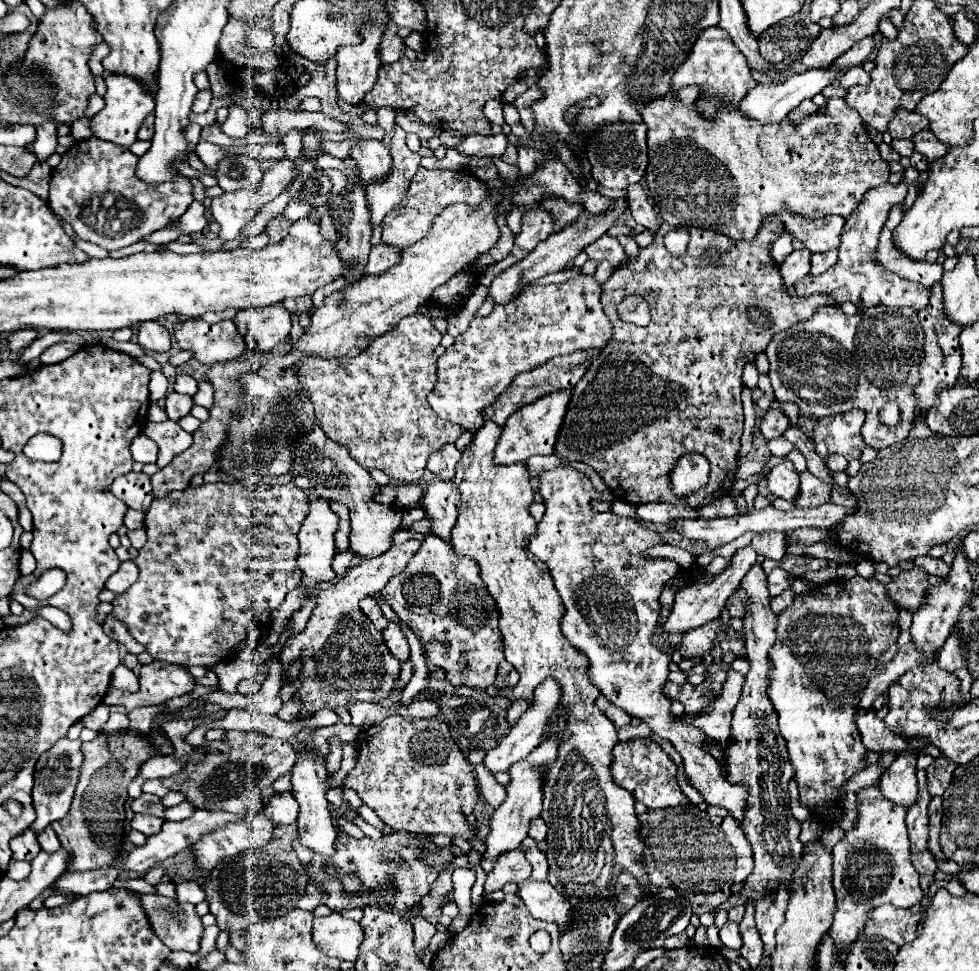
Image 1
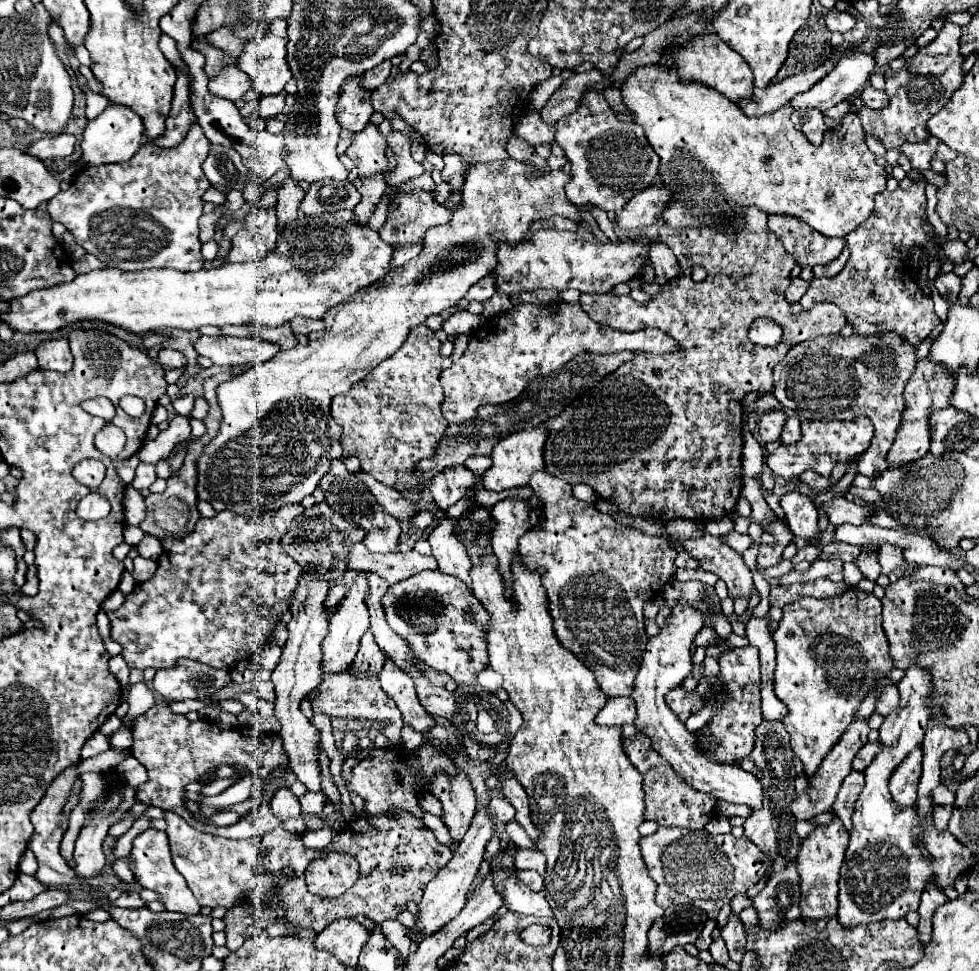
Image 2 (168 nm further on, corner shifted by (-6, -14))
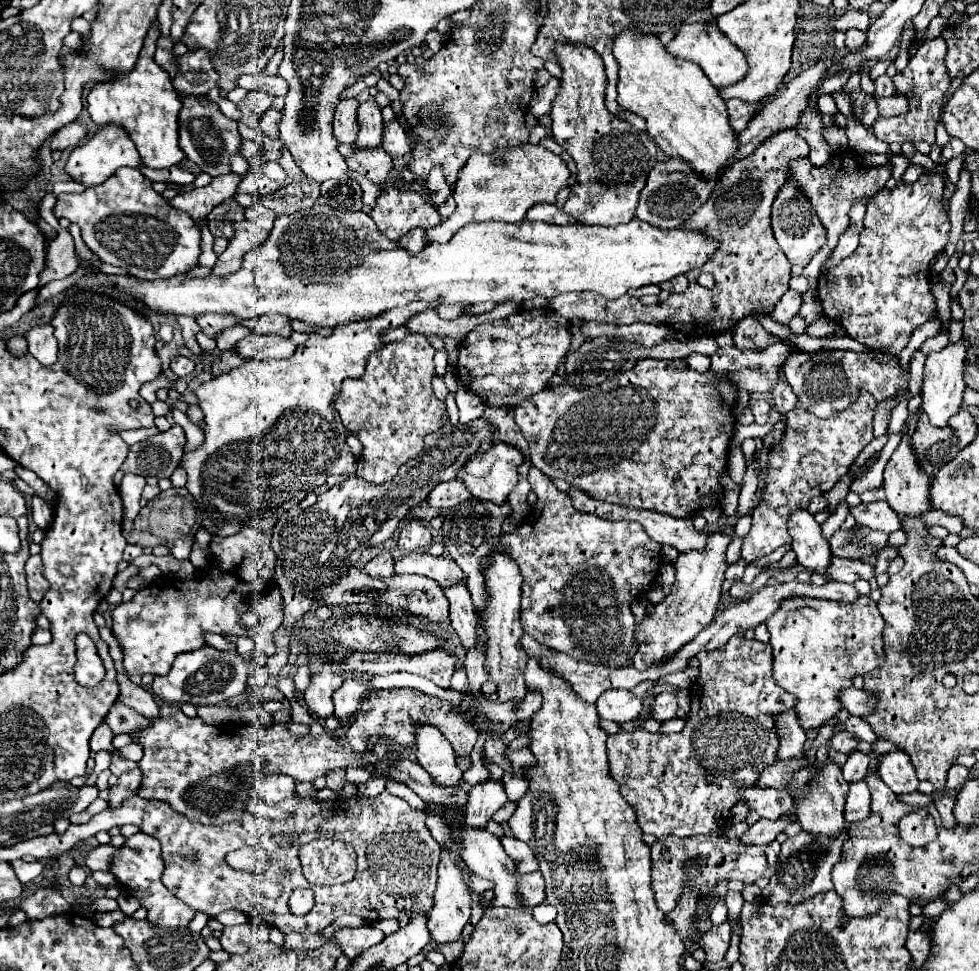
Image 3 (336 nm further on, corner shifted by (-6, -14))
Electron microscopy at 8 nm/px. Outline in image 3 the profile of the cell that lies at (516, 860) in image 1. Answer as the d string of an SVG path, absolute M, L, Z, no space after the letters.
M540 871L534 873L524 873L520 877L520 891L522 891L522 899L526 899L526 907L536 907L540 905L546 895L544 895L544 879Z

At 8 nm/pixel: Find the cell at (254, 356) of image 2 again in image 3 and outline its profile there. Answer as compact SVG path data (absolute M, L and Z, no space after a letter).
M248 333L242 341L234 345L234 351L242 359L286 359L294 353L294 343L278 335L258 335Z

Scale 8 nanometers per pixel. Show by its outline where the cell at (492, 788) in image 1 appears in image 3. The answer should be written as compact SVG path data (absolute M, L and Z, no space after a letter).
M508 801L506 805L502 805L502 807L494 813L494 817L492 817L492 819L494 819L496 823L506 823L506 821L512 817L512 813L514 813L514 811L516 811L516 803Z

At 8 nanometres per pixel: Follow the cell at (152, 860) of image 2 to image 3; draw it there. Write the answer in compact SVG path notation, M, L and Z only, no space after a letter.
M136 833L136 835L128 837L126 845L114 855L110 871L118 877L118 881L128 889L130 895L140 899L142 907L148 909L148 921L152 921L154 925L188 927L188 923L196 915L196 911L192 907L188 907L186 903L176 899L164 887L164 883L162 883L164 863L162 863L162 855L160 855L160 841L156 837L152 837L148 833Z

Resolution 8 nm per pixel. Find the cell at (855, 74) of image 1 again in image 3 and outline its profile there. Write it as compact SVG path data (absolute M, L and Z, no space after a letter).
M900 95L874 97L874 99L876 99L876 105L878 105L880 117L894 117L894 115L900 115L900 113L906 111L906 107L908 107L906 99L902 99Z

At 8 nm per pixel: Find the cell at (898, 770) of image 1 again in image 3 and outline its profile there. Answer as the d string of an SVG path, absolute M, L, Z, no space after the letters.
M904 751L884 753L878 763L878 775L896 795L914 793L920 783L910 757Z

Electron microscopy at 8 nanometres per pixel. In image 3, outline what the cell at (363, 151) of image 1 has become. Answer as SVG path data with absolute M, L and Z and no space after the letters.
M366 101L358 107L358 125L360 125L360 133L354 143L358 149L374 149L382 143L384 121L374 101Z

